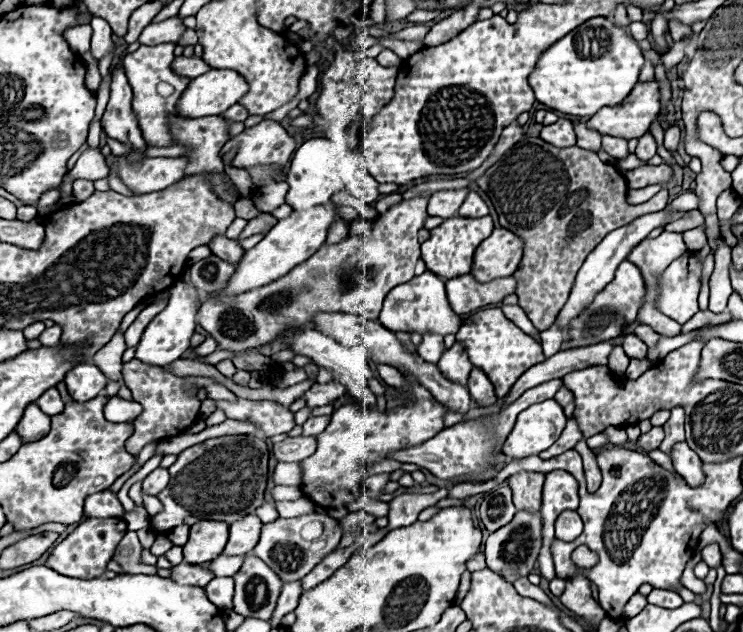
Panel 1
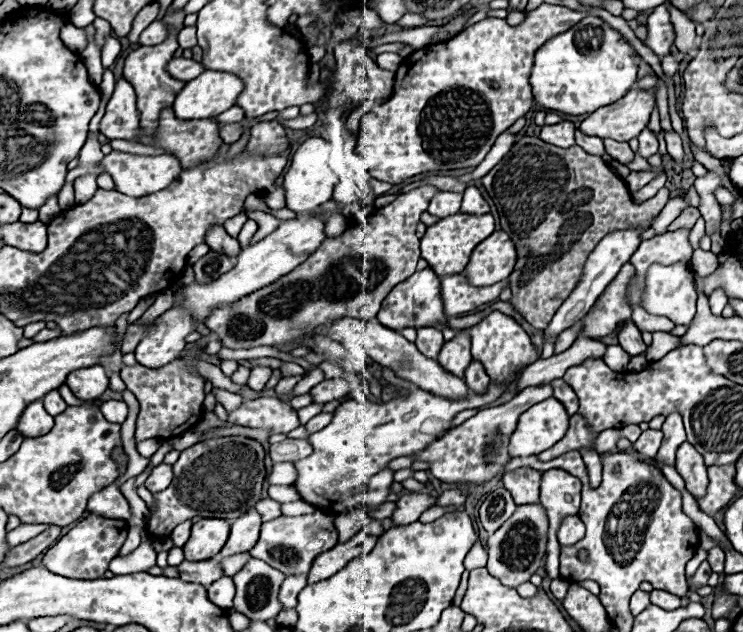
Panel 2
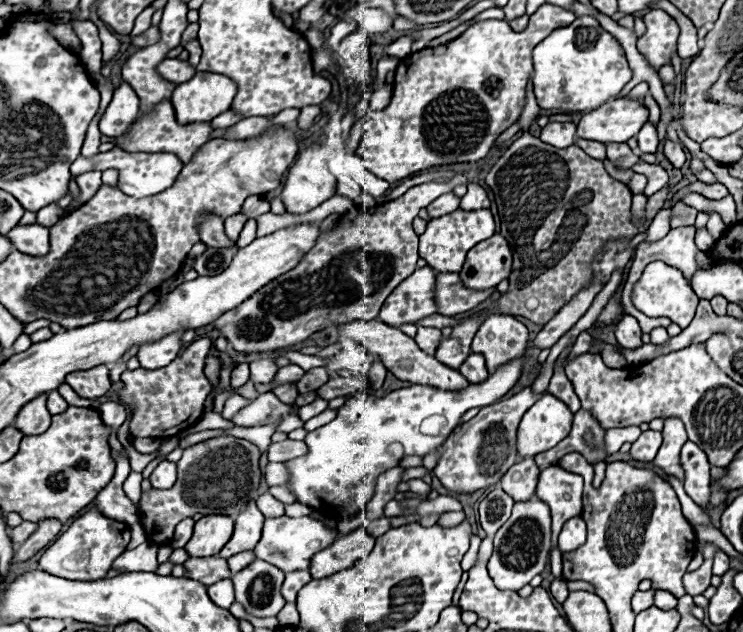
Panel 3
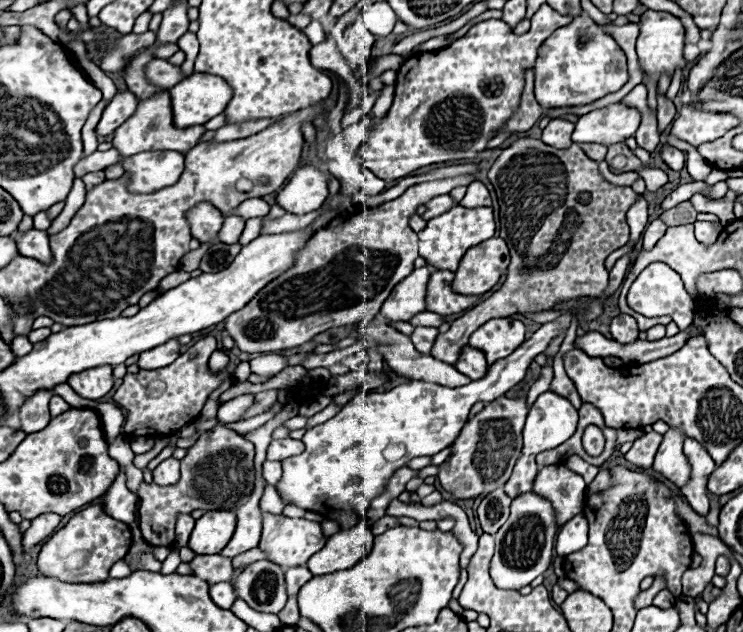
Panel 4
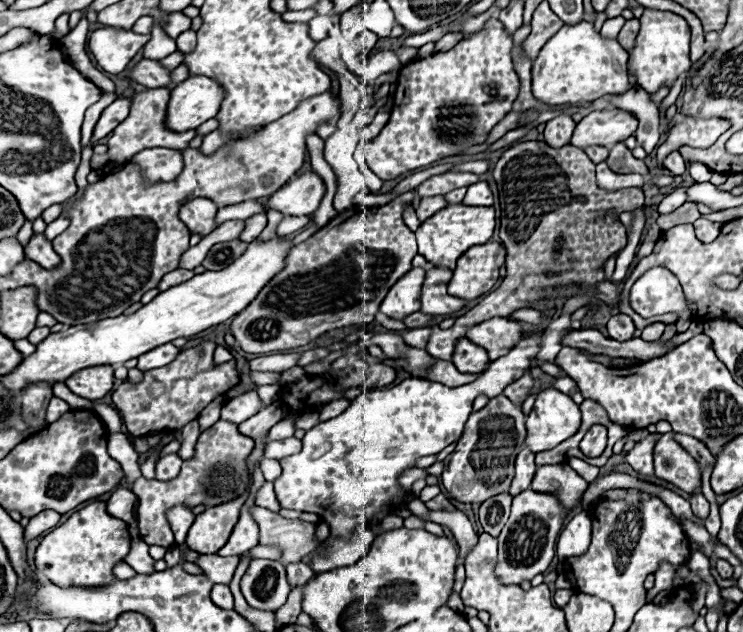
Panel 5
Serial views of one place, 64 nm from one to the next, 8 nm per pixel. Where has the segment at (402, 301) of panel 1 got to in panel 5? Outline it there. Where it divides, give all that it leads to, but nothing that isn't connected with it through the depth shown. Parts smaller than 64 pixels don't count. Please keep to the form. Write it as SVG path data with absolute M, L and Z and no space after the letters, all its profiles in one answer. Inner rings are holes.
M412 268L408 274L404 274L386 294L384 302L380 304L380 312L396 320L402 320L418 312L424 272L426 272L424 268Z

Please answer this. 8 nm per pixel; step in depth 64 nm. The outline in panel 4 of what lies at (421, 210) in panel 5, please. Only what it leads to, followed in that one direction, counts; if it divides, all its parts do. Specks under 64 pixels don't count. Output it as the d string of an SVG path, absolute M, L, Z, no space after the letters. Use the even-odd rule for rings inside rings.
M448 194L436 196L436 198L432 198L432 200L426 204L426 212L422 214L422 218L424 218L424 220L430 220L430 218L434 218L434 216L444 214L444 212L446 212L448 208L452 208L452 206L456 206L456 202L454 202Z

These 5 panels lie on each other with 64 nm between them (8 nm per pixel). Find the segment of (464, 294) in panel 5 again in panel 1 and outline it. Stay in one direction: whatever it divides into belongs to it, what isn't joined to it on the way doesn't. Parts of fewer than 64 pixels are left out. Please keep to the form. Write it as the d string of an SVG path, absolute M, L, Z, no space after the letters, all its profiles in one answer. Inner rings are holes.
M494 228L494 232L476 248L472 276L478 282L490 282L492 278L512 276L522 260L524 240L506 228Z

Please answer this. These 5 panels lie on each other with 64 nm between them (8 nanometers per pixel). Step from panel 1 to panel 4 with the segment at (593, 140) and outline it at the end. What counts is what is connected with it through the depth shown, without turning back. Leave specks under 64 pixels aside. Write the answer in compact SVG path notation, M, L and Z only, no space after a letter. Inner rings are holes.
M580 144L580 148L590 156L590 158L594 158L596 162L602 162L604 160L604 156L606 156L606 146L600 146L600 144Z

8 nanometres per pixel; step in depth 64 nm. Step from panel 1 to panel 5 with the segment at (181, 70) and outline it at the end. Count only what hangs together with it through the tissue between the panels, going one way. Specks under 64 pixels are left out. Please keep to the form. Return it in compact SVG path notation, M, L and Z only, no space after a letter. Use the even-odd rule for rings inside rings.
M140 60L132 72L130 78L134 78L138 84L144 84L146 88L168 88L172 78L170 78L170 70L164 68L158 60Z

